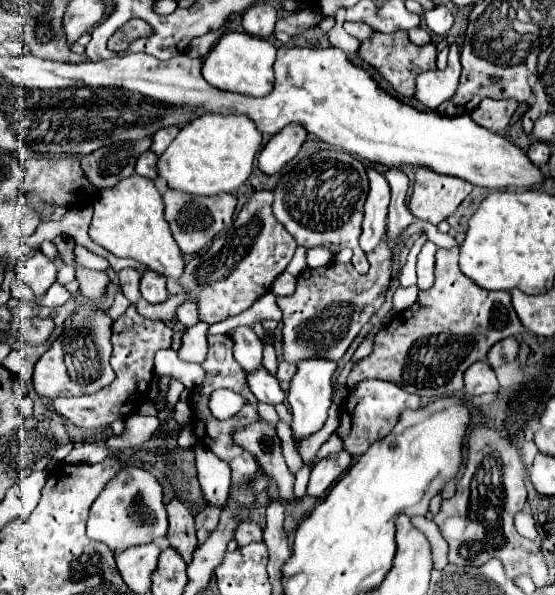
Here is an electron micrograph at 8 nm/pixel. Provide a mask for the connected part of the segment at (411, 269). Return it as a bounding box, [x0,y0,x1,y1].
[400,236,426,286]

